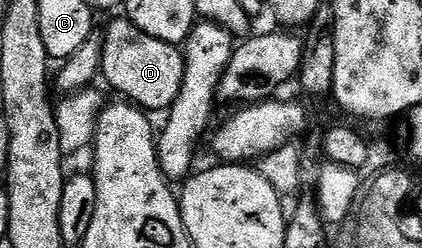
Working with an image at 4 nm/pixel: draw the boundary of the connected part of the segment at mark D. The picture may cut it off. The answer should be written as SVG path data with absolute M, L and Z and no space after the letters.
M120 16L105 31L100 68L102 78L120 93L117 95L145 112L167 112L171 110L174 100L178 100L178 92L182 88L184 55L180 46L154 40L154 36L146 36L146 32L139 30L127 16Z

